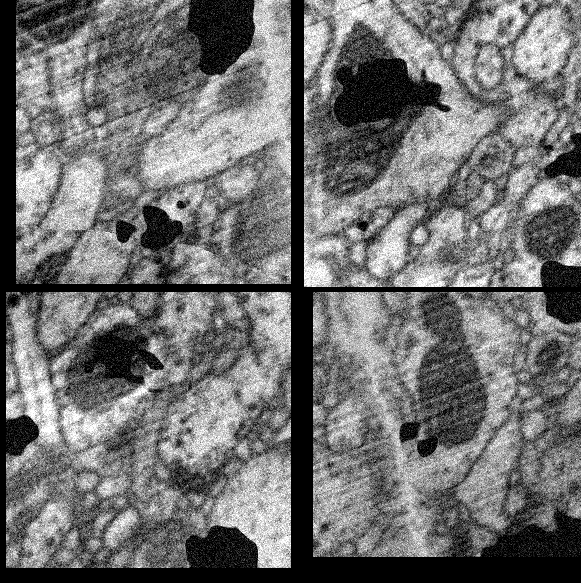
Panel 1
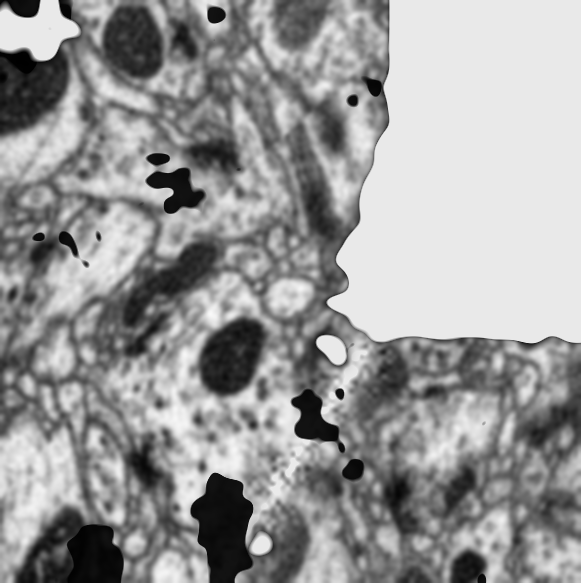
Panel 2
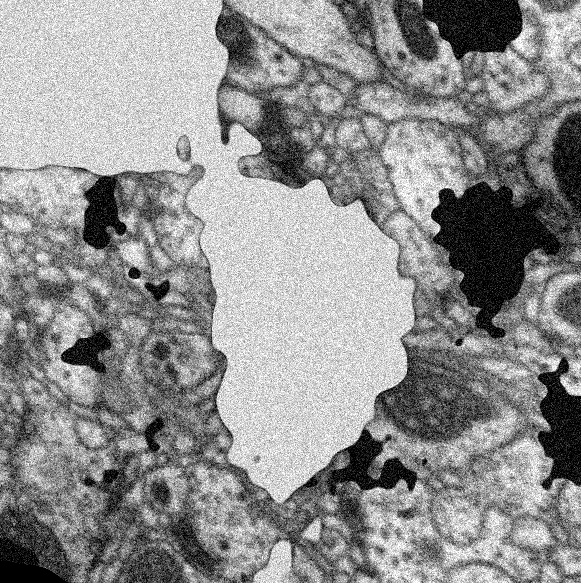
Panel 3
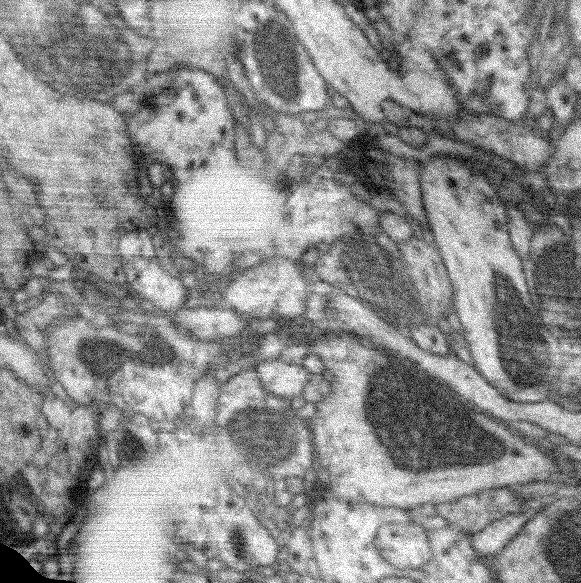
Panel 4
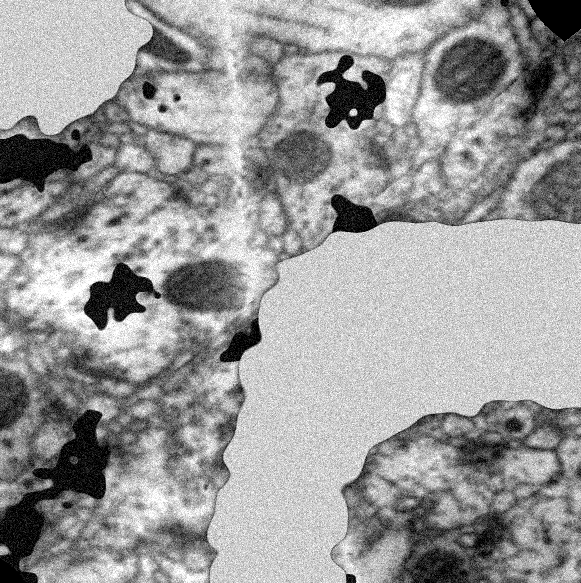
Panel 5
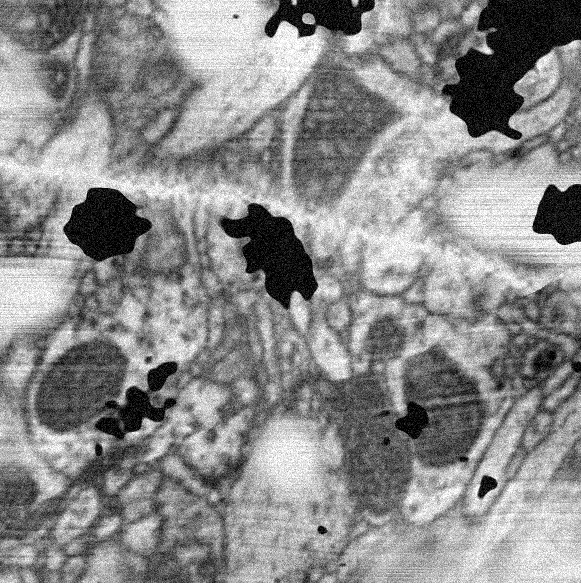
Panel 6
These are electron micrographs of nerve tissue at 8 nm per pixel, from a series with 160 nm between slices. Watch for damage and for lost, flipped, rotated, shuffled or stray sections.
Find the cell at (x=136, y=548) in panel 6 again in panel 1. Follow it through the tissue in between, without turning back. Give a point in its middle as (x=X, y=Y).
(x=126, y=524)

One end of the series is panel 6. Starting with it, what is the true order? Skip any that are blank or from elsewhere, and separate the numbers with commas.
6, 1, 4, 3, 2, 5

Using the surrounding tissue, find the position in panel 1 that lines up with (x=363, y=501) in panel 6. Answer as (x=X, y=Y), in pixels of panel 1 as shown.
(x=380, y=488)

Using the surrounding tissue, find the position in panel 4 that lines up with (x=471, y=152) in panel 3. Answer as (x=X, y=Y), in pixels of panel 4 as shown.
(x=513, y=189)

